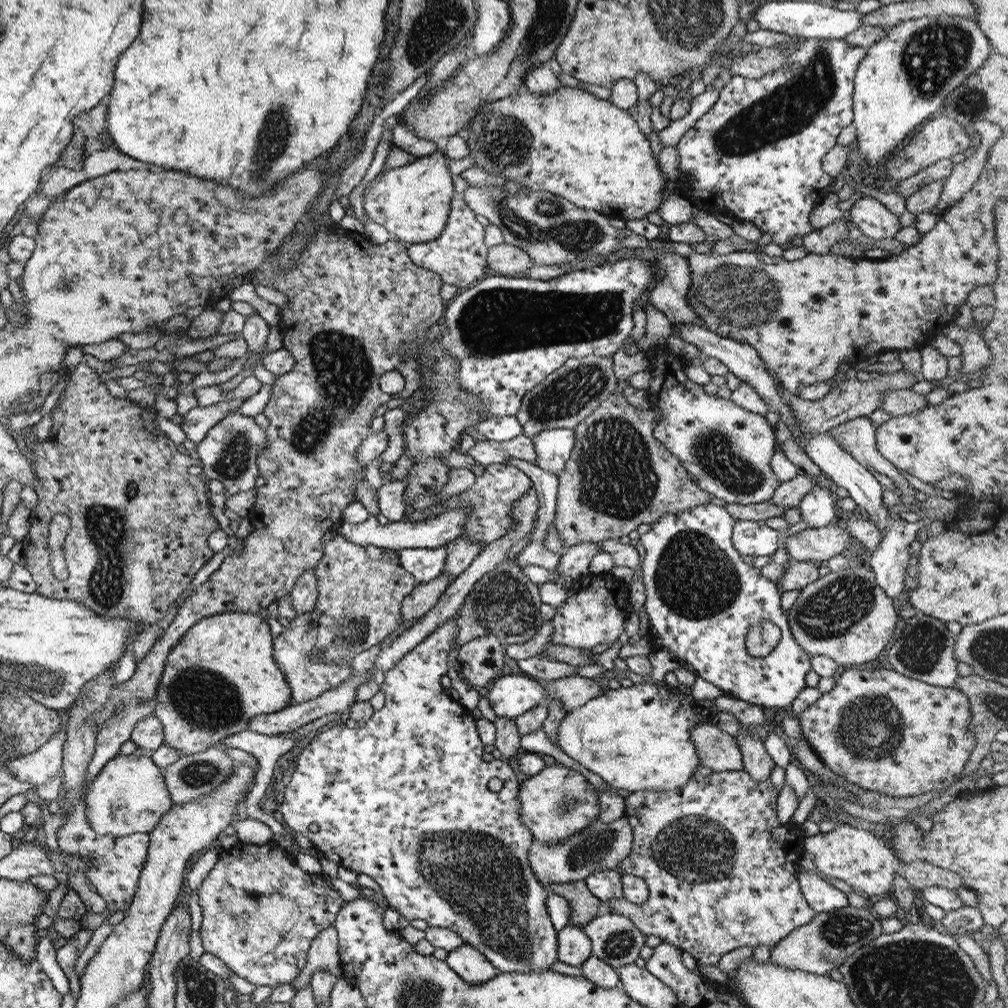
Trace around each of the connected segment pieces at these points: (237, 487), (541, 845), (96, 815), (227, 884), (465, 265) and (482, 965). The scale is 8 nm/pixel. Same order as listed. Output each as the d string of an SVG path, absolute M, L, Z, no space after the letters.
M242 413L226 415L216 426L213 426L203 440L196 444L195 460L202 467L202 472L212 480L220 480L225 486L226 498L252 490L259 475L256 458L262 454L269 444L266 431L256 423L253 416Z
M626 816L608 823L598 818L588 827L580 830L580 833L576 832L554 845L533 839L528 850L528 862L536 879L548 887L552 883L584 880L600 870L618 871L618 864L628 856L633 844L634 830Z
M130 754L116 756L107 762L89 784L86 797L86 818L100 836L128 836L151 833L160 818L172 810L175 802L167 790L163 770L150 756Z
M239 843L236 846L230 848L229 854L224 854L220 860L215 864L214 868L208 873L200 889L198 890L198 898L200 898L200 908L202 908L202 922L200 922L200 940L202 940L202 946L205 952L210 952L214 956L217 956L234 972L240 976L240 978L246 978L248 982L258 986L270 986L276 988L284 983L291 983L300 973L302 967L306 965L306 957L308 957L308 951L314 938L316 938L322 930L333 925L337 918L338 911L341 906L346 902L342 894L328 883L324 879L324 875L318 875L318 873L304 872L296 865L294 857L289 856L286 851L280 847L271 844L257 845Z
M457 195L451 201L451 210L446 227L436 240L414 244L407 247L408 256L416 266L431 270L446 284L472 286L480 281L487 262L488 248L484 244L485 226L476 219L476 214L465 204L462 195Z
M465 943L448 952L448 966L468 984L484 984L492 980L499 970L474 946Z

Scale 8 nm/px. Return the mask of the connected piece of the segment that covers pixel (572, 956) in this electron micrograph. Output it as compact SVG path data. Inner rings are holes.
M566 926L557 934L558 960L580 967L592 955L592 940L578 926Z

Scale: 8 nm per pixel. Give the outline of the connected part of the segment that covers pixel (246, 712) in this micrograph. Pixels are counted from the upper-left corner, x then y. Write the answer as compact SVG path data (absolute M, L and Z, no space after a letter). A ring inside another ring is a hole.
M222 612L222 614L214 614L208 618L198 620L192 628L189 628L177 646L168 654L161 680L158 684L155 708L153 716L156 716L163 726L163 742L164 745L174 748L180 752L180 758L198 752L204 752L207 748L214 747L222 738L232 736L238 732L248 729L249 721L261 715L275 714L280 710L285 710L288 706L293 705L292 690L286 681L285 675L280 670L278 664L274 661L274 637L270 631L270 625L266 618L258 614L246 612Z

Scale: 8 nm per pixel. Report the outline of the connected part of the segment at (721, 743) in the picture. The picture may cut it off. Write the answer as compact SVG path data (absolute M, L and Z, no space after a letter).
M712 723L693 729L692 741L698 749L700 764L713 772L742 770L742 751L736 738L720 730Z

